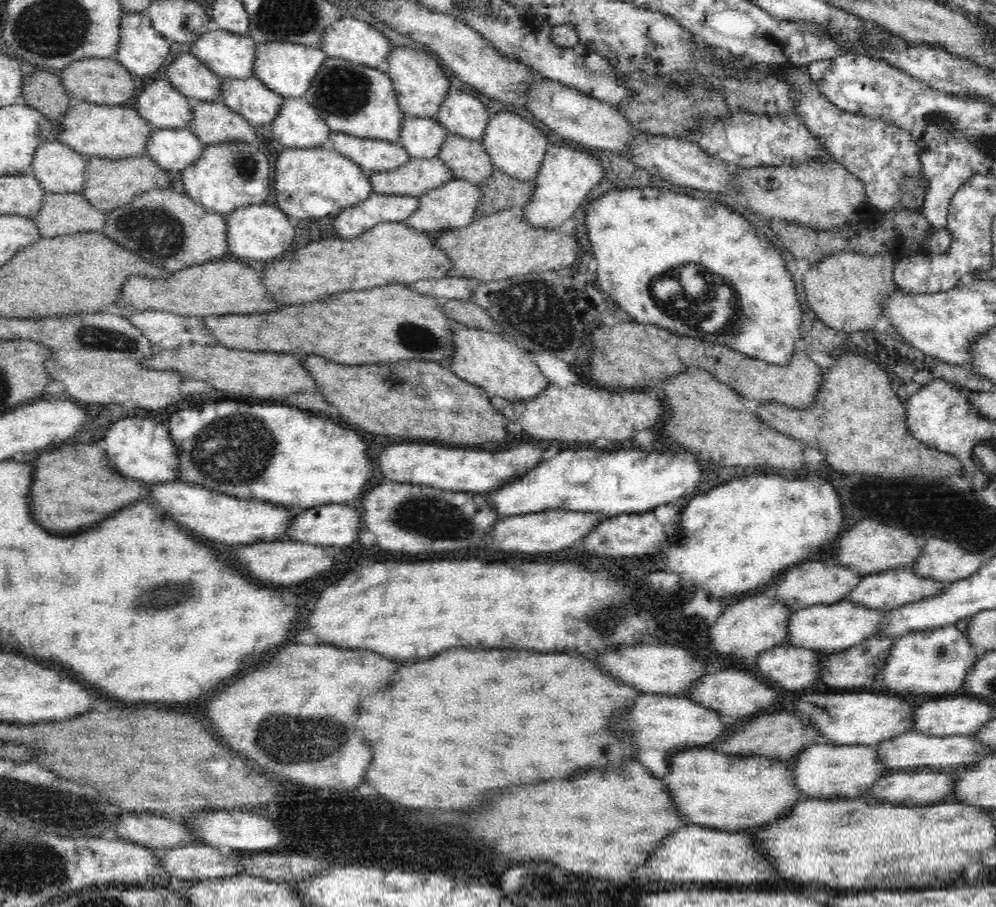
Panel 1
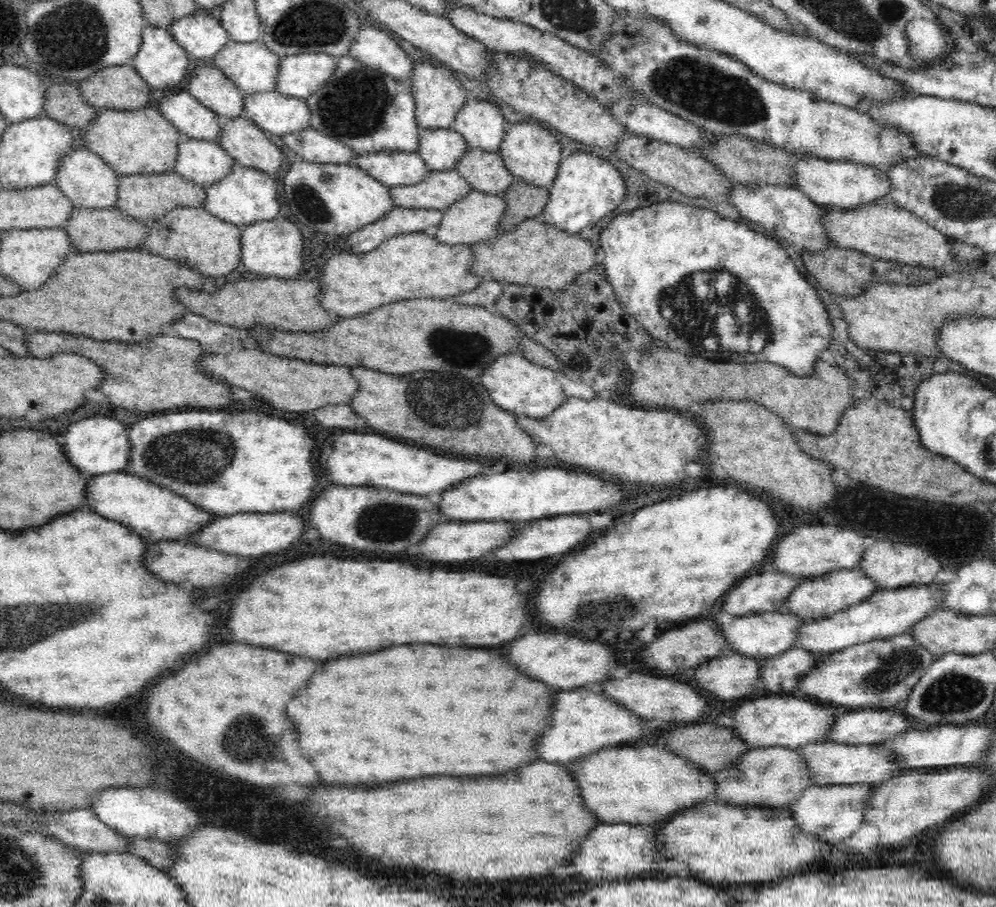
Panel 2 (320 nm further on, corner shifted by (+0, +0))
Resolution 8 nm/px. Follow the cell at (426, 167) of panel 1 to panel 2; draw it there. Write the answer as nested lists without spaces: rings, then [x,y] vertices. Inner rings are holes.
[[[457,169],[429,171],[422,182],[390,188],[390,194],[396,207],[445,211],[470,192],[469,185]]]

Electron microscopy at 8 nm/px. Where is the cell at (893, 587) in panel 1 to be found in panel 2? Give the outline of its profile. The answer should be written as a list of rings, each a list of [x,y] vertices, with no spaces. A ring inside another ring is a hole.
[[[840,569],[828,574],[802,577],[800,584],[788,594],[786,602],[782,604],[781,612],[798,615],[803,619],[820,619],[838,612],[848,606],[866,600],[872,592],[880,588],[876,587],[874,580],[866,577],[860,569]]]

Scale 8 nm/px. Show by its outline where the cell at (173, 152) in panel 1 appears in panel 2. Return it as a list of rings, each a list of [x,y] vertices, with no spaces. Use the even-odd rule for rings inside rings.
[[[184,139],[179,146],[174,170],[206,189],[230,174],[236,165],[219,142]]]

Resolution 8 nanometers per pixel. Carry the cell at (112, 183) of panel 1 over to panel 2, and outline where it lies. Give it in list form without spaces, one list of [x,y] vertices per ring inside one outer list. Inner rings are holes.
[[[175,170],[147,175],[119,177],[117,208],[142,221],[158,222],[165,214],[178,207],[200,208],[207,201],[206,189],[180,176]]]

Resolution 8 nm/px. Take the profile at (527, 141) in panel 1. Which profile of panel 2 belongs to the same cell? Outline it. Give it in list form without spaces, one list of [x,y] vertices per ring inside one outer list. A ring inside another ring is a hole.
[[[514,123],[506,128],[499,153],[515,179],[550,188],[558,174],[562,160],[560,153],[565,147],[558,138],[560,136],[536,124]]]

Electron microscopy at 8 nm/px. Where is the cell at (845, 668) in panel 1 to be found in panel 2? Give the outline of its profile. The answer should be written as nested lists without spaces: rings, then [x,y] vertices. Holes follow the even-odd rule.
[[[788,648],[784,652],[780,652],[776,656],[760,659],[758,661],[758,684],[756,687],[762,688],[762,690],[772,692],[792,692],[796,688],[796,684],[800,682],[800,676],[806,674],[810,668],[814,665],[815,660],[820,654],[813,654],[808,650],[802,648]]]

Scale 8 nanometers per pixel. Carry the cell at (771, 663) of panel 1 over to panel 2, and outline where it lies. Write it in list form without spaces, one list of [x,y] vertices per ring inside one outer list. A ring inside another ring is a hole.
[[[734,652],[717,655],[698,664],[689,682],[702,694],[721,700],[742,698],[758,690],[758,661]]]

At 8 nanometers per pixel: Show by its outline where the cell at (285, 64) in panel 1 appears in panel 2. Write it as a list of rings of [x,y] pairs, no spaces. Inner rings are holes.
[[[326,53],[285,56],[279,66],[276,91],[299,99],[312,96],[332,78],[339,63],[336,58]]]

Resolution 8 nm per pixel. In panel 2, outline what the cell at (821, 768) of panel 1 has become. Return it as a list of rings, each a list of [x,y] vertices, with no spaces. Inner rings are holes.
[[[774,746],[766,748],[750,748],[732,765],[714,772],[714,800],[741,807],[754,806],[759,808],[786,808],[790,802],[800,798],[802,790],[812,785],[809,773],[805,768],[798,751],[786,747]]]

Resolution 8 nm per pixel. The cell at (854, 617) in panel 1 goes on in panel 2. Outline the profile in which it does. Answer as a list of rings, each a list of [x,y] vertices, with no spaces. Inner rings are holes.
[[[774,612],[736,617],[731,622],[725,623],[717,621],[716,629],[726,639],[726,647],[728,647],[729,652],[760,660],[776,656],[780,652],[792,648],[796,636],[798,636],[798,628],[802,626],[803,621],[806,621],[806,619],[798,617],[798,615],[786,612]]]

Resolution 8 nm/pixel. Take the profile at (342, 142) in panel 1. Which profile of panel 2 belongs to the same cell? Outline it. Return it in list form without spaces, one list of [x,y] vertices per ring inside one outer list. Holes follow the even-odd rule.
[[[385,150],[379,153],[366,153],[356,155],[352,164],[390,188],[422,182],[430,171],[418,152]]]

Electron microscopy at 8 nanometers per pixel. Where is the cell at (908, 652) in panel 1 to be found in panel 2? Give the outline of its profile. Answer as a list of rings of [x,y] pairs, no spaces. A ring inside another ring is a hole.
[[[907,633],[862,642],[820,655],[812,668],[800,676],[796,691],[789,695],[834,706],[841,711],[893,710],[897,703],[904,701],[912,692],[922,672],[928,670],[935,658]]]

